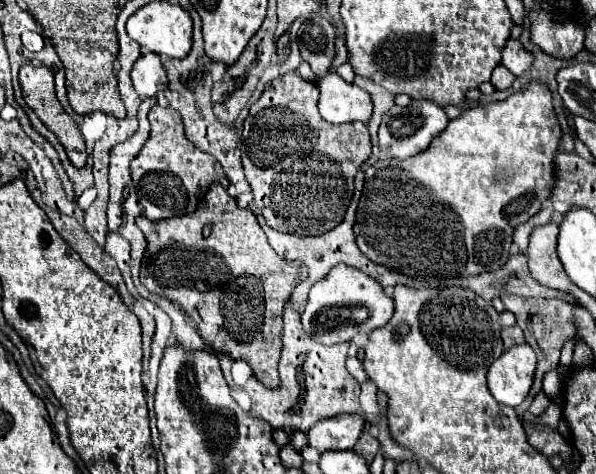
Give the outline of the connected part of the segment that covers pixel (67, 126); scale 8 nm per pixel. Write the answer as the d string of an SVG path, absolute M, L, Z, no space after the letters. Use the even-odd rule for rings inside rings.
M23 64L19 70L19 82L23 88L23 100L25 104L39 116L39 120L59 138L59 142L63 144L71 164L75 168L83 168L85 160L87 160L87 152L85 152L85 140L77 128L77 124L73 122L71 116L67 116L67 112L61 108L57 96L55 96L55 84L53 84L53 72L49 68L45 68L43 64Z

